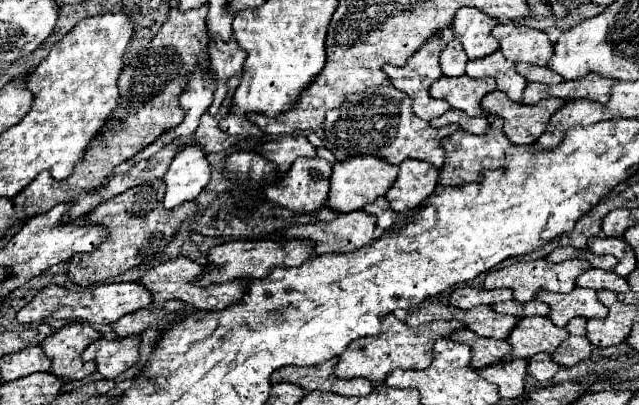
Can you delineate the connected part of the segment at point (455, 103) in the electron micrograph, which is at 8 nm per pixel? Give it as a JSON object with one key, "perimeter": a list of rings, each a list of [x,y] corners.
{"perimeter":[[[443,76],[439,82],[435,82],[429,90],[433,98],[447,100],[451,108],[463,110],[469,116],[485,116],[483,108],[479,108],[479,102],[483,96],[489,92],[497,90],[495,80],[491,78],[469,78],[469,76],[459,76],[459,78],[447,78]]]}

